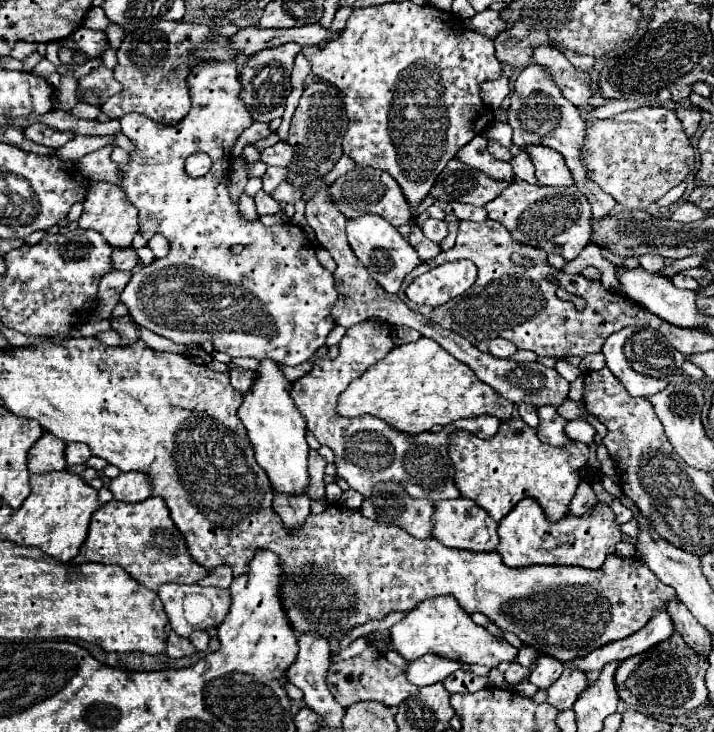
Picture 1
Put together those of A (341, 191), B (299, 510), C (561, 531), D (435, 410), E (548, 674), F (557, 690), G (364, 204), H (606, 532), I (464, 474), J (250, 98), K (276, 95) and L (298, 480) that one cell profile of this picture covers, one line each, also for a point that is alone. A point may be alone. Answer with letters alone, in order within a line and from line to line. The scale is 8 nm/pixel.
A G
B
C H
D
E
F
I
J K
L

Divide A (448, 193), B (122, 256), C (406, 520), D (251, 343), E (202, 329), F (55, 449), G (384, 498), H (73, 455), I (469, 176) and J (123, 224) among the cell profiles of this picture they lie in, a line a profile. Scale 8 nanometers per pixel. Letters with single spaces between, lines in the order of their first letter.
A I
B
C G
D E
F
H
J

